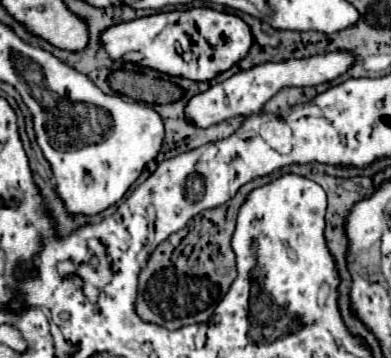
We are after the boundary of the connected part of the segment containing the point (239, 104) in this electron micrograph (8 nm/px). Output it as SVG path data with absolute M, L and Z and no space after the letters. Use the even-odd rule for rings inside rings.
M326 53L322 57L308 57L302 61L282 61L282 63L264 63L258 67L252 67L248 71L240 71L226 79L224 83L218 83L210 87L206 93L200 93L192 97L186 105L186 117L198 125L198 127L210 127L220 121L226 121L230 117L244 117L244 127L258 129L269 116L264 113L264 105L282 89L288 85L318 85L324 81L332 81L338 75L342 75L348 67L352 67L354 57L350 53Z

